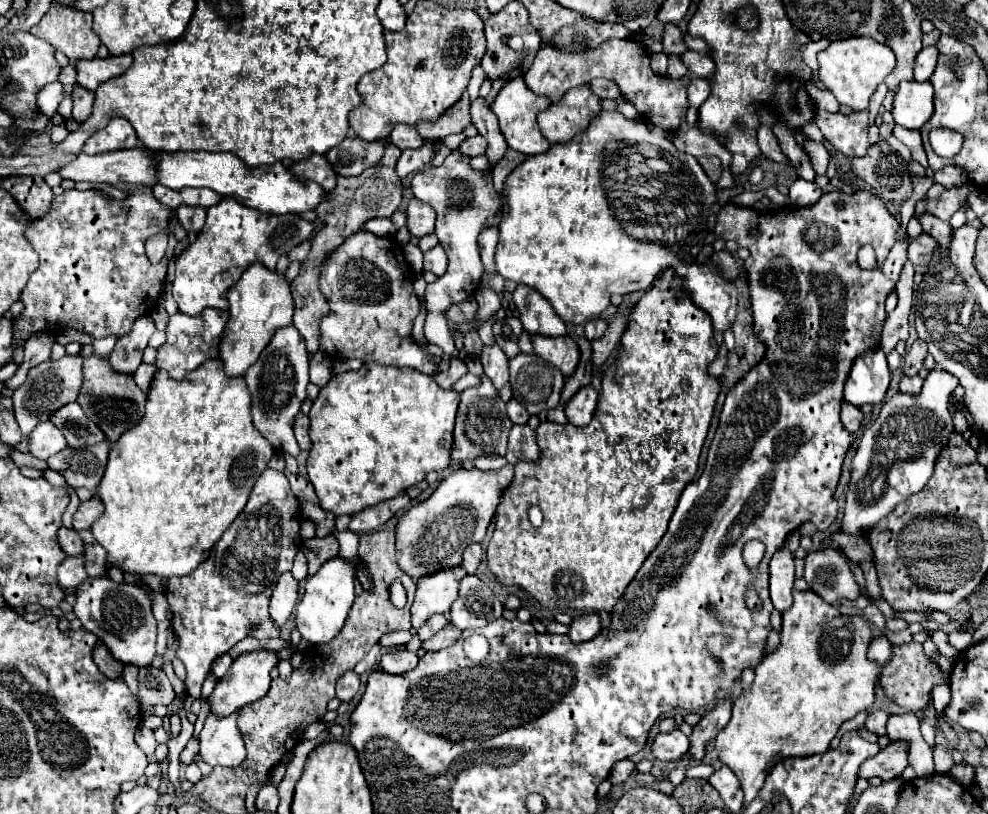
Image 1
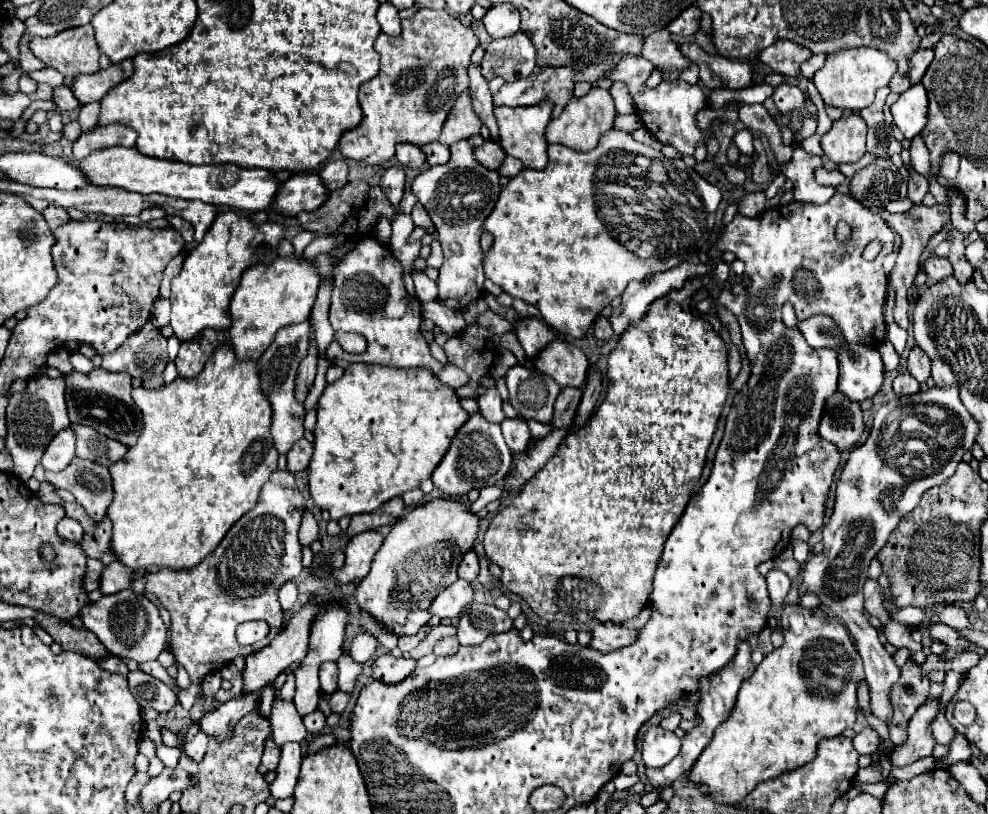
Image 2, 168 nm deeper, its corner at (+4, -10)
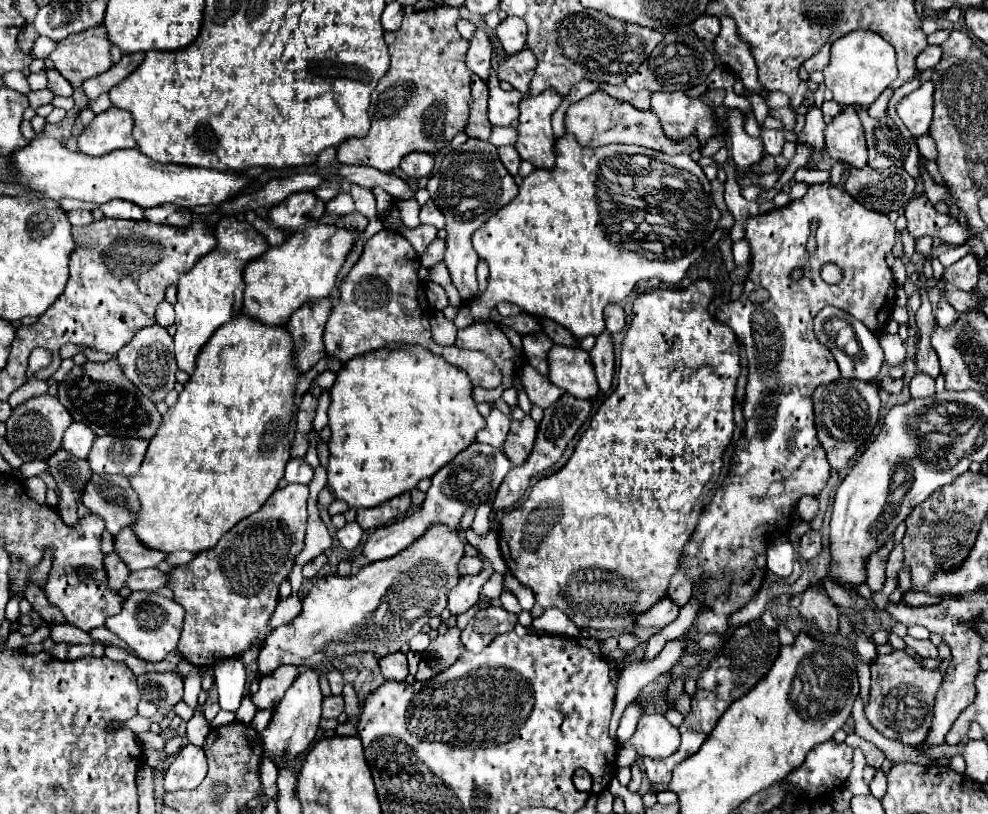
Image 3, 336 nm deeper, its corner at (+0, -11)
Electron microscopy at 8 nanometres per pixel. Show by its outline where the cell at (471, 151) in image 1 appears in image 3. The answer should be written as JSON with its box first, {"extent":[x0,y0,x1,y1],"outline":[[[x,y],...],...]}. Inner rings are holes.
{"extent":[498,145,518,175],"outline":[[[506,145],[506,147],[500,147],[498,149],[500,151],[500,159],[502,159],[502,163],[504,163],[504,167],[512,173],[512,175],[516,175],[518,173],[518,151],[516,151],[516,147],[514,145]]]}

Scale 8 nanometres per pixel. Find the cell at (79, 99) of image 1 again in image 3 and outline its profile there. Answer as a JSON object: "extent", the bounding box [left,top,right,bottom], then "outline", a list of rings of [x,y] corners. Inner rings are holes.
{"extent":[46,69,74,97],"outline":[[[48,69],[46,75],[48,75],[48,89],[50,89],[54,95],[72,97],[72,93],[74,93],[72,85],[70,85],[70,83],[68,83],[56,69]]]}

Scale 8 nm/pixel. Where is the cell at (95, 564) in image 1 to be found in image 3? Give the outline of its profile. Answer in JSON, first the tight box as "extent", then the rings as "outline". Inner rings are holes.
{"extent":[128,569,168,591],"outline":[[[142,569],[134,571],[128,577],[128,587],[132,591],[158,591],[168,585],[168,573],[162,573],[160,569]]]}

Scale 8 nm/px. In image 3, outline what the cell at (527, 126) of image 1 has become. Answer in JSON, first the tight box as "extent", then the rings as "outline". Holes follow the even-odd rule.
{"extent":[516,89,562,169],"outline":[[[546,89],[540,95],[528,95],[520,101],[520,125],[518,125],[518,135],[520,139],[516,141],[516,151],[520,153],[520,157],[524,161],[530,161],[534,167],[540,169],[552,169],[554,167],[554,133],[552,133],[552,125],[550,125],[550,117],[552,113],[560,107],[562,103],[562,95],[558,91]]]}

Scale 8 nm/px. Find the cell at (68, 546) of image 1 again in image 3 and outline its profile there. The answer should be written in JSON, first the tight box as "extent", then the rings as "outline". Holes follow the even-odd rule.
{"extent":[46,447,92,525],"outline":[[[62,447],[56,451],[56,455],[52,455],[52,459],[46,459],[46,463],[60,493],[56,509],[66,525],[76,525],[80,495],[88,485],[88,479],[92,477],[90,463],[86,459],[76,459],[74,455],[68,455],[68,451],[64,451]]]}

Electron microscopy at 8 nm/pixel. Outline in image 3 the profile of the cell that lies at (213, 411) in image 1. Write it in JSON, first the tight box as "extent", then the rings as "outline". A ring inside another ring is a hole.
{"extent":[130,313,302,553],"outline":[[[240,313],[236,315],[236,319],[232,319],[232,323],[226,323],[224,327],[220,327],[220,331],[216,331],[216,335],[212,335],[212,339],[208,341],[208,347],[200,351],[200,359],[196,359],[196,371],[190,375],[190,381],[184,385],[184,391],[180,393],[178,403],[168,409],[168,413],[162,417],[160,429],[150,439],[150,447],[146,451],[140,471],[130,477],[130,485],[138,493],[138,499],[142,505],[138,513],[138,521],[132,525],[132,529],[146,547],[152,547],[164,553],[172,553],[180,549],[200,553],[200,551],[212,549],[226,531],[230,531],[238,521],[256,513],[264,505],[264,501],[276,491],[278,481],[284,477],[284,467],[290,459],[288,431],[290,431],[290,419],[294,413],[296,385],[300,377],[302,375],[296,375],[296,367],[292,367],[292,335],[288,335],[286,325],[268,325],[246,313]]]}

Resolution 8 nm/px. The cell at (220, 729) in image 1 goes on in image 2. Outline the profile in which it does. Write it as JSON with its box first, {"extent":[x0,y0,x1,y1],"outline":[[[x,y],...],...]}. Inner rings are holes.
{"extent":[198,692,260,742],"outline":[[[254,692],[254,694],[238,696],[238,698],[232,698],[224,704],[220,704],[216,710],[212,710],[200,718],[200,722],[198,722],[200,730],[204,734],[208,734],[210,738],[214,738],[216,742],[228,740],[234,734],[236,722],[256,708],[258,698],[260,698],[260,692]]]}

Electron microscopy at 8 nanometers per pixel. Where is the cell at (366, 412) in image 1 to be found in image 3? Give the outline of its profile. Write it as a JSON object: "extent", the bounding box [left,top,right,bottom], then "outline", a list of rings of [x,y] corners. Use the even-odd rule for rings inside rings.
{"extent":[328,347,486,509],"outline":[[[388,347],[388,351],[370,351],[344,363],[330,389],[332,403],[328,409],[328,427],[332,429],[328,485],[334,489],[336,499],[346,501],[354,509],[376,507],[386,499],[412,491],[418,481],[432,477],[464,447],[470,447],[486,423],[476,409],[472,389],[474,385],[466,371],[452,367],[452,363],[426,347]]]}

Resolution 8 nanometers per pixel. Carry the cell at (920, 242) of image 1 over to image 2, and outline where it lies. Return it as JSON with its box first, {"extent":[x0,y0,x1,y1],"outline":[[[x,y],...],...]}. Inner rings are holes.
{"extent":[922,256,952,282],"outline":[[[938,256],[926,260],[924,266],[922,266],[922,270],[924,270],[924,274],[926,274],[932,282],[938,282],[938,280],[948,278],[948,276],[952,274],[952,266],[950,266],[950,262],[948,262],[946,258],[938,258]]]}

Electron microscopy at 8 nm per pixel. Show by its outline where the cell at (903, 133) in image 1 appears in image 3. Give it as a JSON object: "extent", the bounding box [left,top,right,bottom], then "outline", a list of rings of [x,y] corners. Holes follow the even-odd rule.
{"extent":[918,135,936,161],"outline":[[[930,135],[918,137],[918,149],[920,149],[920,155],[924,159],[930,159],[930,161],[936,159],[936,143],[934,143],[934,139]]]}

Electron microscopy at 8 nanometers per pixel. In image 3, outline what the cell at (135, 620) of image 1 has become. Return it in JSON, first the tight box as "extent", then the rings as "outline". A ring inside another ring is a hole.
{"extent":[106,591,184,661],"outline":[[[134,591],[122,605],[118,615],[106,619],[106,627],[122,637],[142,659],[146,661],[162,661],[170,651],[176,649],[180,633],[184,625],[184,609],[154,591]]]}

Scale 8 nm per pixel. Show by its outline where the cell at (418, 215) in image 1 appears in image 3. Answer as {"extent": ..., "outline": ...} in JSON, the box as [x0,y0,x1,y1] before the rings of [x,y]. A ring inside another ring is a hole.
{"extent":[420,201,444,229],"outline":[[[428,201],[422,209],[420,209],[420,221],[426,225],[434,225],[436,229],[444,229],[444,215],[442,211],[434,205],[434,201]]]}

